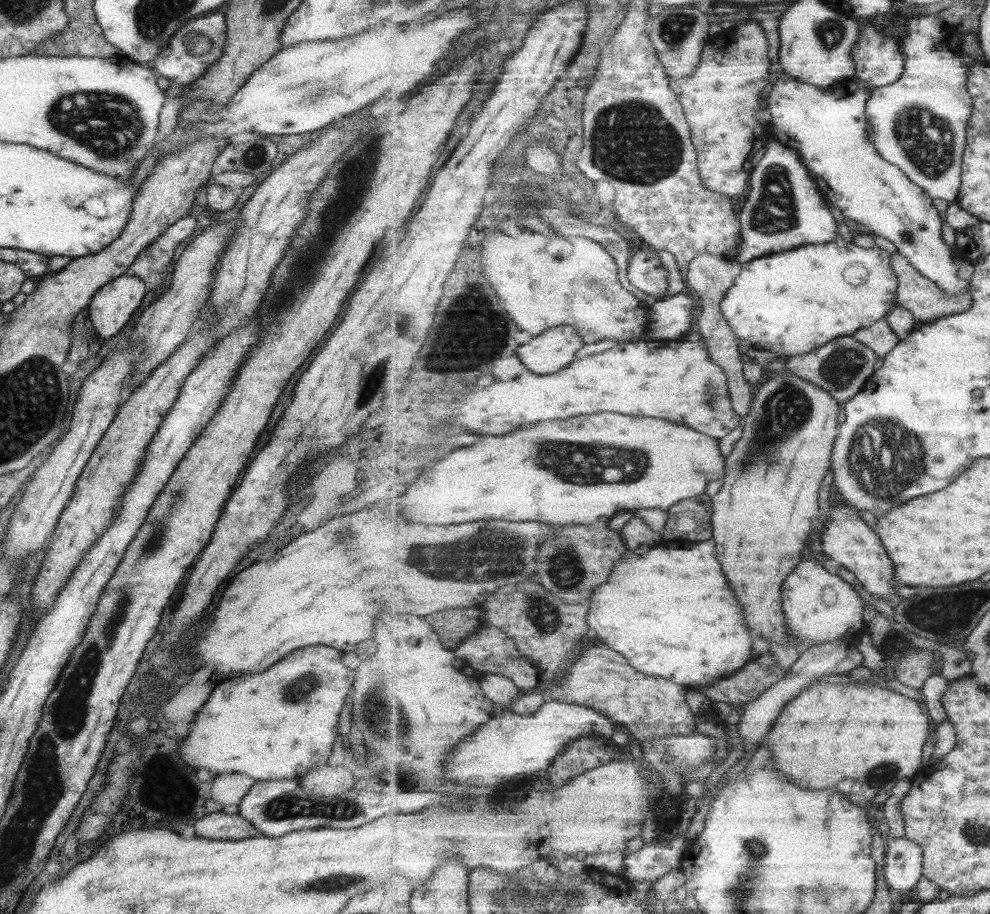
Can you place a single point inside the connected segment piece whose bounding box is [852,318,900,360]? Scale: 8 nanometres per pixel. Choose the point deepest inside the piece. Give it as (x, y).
(880, 337)

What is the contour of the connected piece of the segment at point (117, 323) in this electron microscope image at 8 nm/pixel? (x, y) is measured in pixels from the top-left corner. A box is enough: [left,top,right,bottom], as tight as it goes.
[84,274,146,341]

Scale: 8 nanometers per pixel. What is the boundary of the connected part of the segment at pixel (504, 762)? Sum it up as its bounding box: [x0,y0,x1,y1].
[447,701,618,788]

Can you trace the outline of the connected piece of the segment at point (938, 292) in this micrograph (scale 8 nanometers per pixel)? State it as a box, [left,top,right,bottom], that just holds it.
[890,253,973,324]

